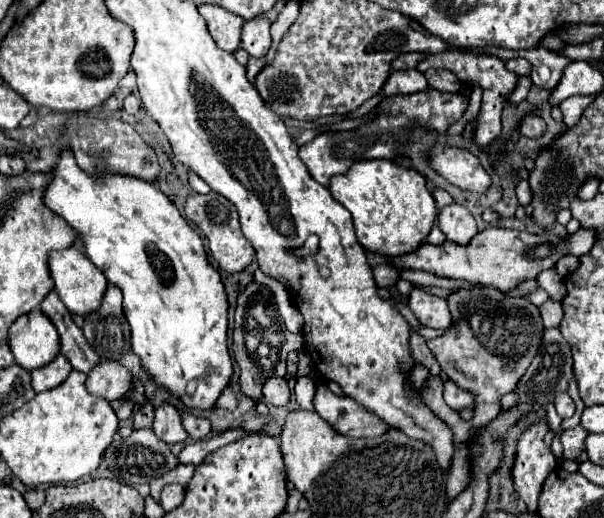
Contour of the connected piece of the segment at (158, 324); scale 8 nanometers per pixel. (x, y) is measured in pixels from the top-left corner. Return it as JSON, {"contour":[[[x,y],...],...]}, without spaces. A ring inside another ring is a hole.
{"contour":[[[64,148],[56,168],[52,170],[52,182],[50,182],[48,190],[46,190],[46,206],[50,206],[50,210],[54,210],[58,216],[62,216],[82,236],[82,242],[86,244],[86,256],[92,260],[94,266],[98,266],[104,272],[104,276],[108,278],[110,284],[114,284],[114,286],[118,286],[122,290],[122,294],[124,294],[124,316],[126,316],[126,320],[130,324],[130,330],[132,330],[132,352],[136,356],[140,356],[142,368],[146,370],[150,380],[160,390],[166,390],[168,394],[178,398],[188,408],[212,410],[216,406],[216,400],[220,398],[220,394],[230,386],[232,372],[234,372],[234,366],[232,366],[232,360],[230,360],[230,354],[228,354],[228,336],[226,336],[226,330],[228,330],[228,296],[226,296],[226,290],[224,290],[224,284],[222,284],[222,278],[220,278],[218,270],[214,270],[214,266],[208,262],[208,254],[204,250],[202,238],[180,216],[180,212],[172,204],[172,200],[166,194],[162,194],[162,190],[156,184],[144,182],[140,178],[114,176],[114,174],[112,176],[106,174],[102,178],[94,178],[94,176],[86,174],[82,168],[78,168],[76,162],[74,162],[74,156],[70,154],[70,150]],[[190,382],[194,384],[194,392],[192,394],[186,392],[186,384],[190,384]]]}

